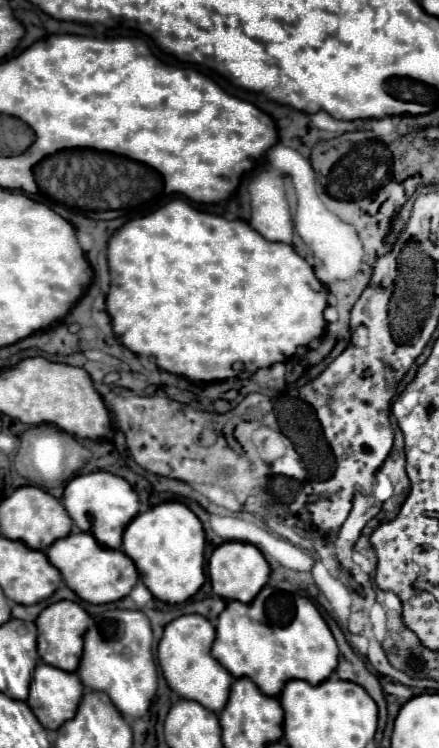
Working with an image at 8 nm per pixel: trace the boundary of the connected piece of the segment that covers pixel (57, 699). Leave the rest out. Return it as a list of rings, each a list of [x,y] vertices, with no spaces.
[[[39,663],[33,673],[27,705],[45,729],[59,729],[77,711],[83,685],[75,673]]]

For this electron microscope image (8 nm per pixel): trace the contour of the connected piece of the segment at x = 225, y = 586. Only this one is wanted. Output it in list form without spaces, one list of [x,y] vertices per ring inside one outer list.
[[[229,541],[219,545],[213,555],[209,557],[209,579],[213,585],[213,591],[223,597],[225,601],[241,601],[241,603],[251,603],[253,597],[263,589],[263,585],[269,579],[269,563],[265,561],[263,553],[251,545],[251,543],[241,543],[241,541]]]

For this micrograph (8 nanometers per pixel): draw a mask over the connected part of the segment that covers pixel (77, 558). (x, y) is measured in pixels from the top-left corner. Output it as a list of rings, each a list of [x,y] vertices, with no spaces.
[[[69,533],[69,537],[55,541],[47,549],[47,557],[51,565],[61,571],[61,577],[69,585],[69,589],[73,589],[81,599],[95,605],[123,599],[139,579],[137,567],[133,565],[133,561],[129,561],[129,557],[125,557],[123,551],[99,545],[91,533]]]

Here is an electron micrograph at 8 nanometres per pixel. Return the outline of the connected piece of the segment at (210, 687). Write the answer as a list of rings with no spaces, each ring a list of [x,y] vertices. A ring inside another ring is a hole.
[[[181,615],[165,627],[163,637],[157,645],[157,659],[167,685],[179,697],[189,697],[191,701],[205,705],[205,709],[219,713],[229,697],[229,687],[233,677],[221,663],[217,663],[211,657],[213,639],[215,639],[215,629],[209,623],[209,619],[205,619],[203,615]]]

